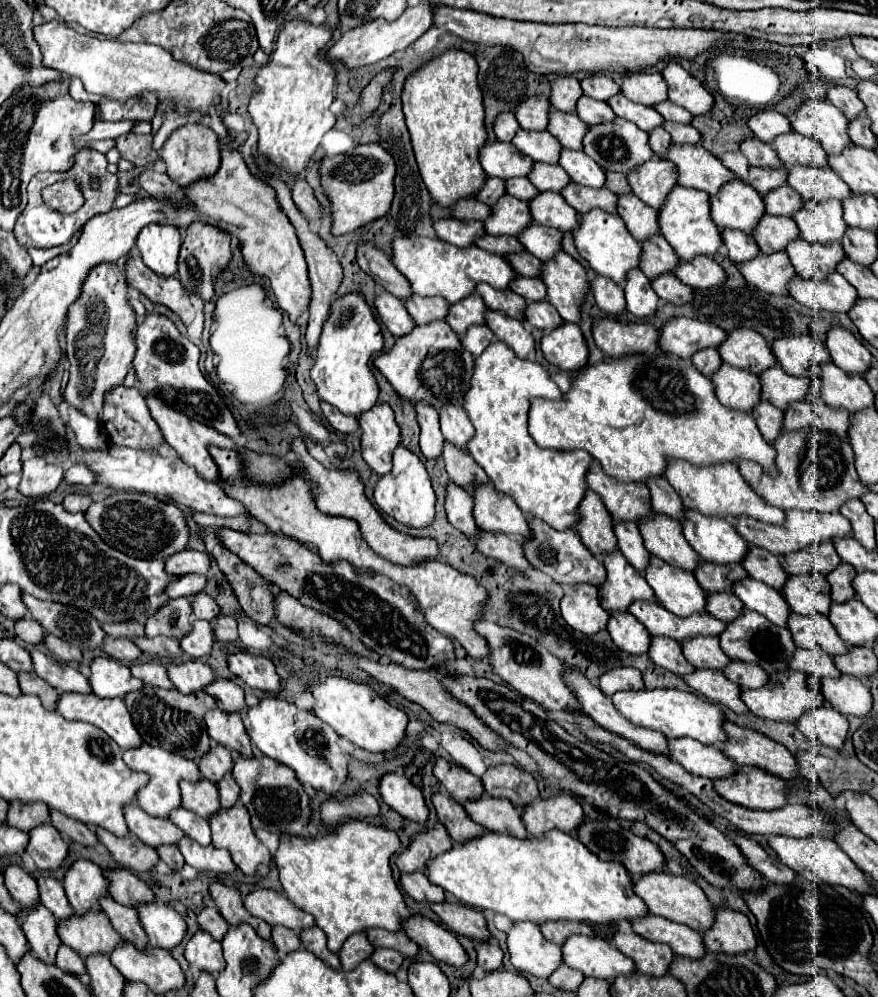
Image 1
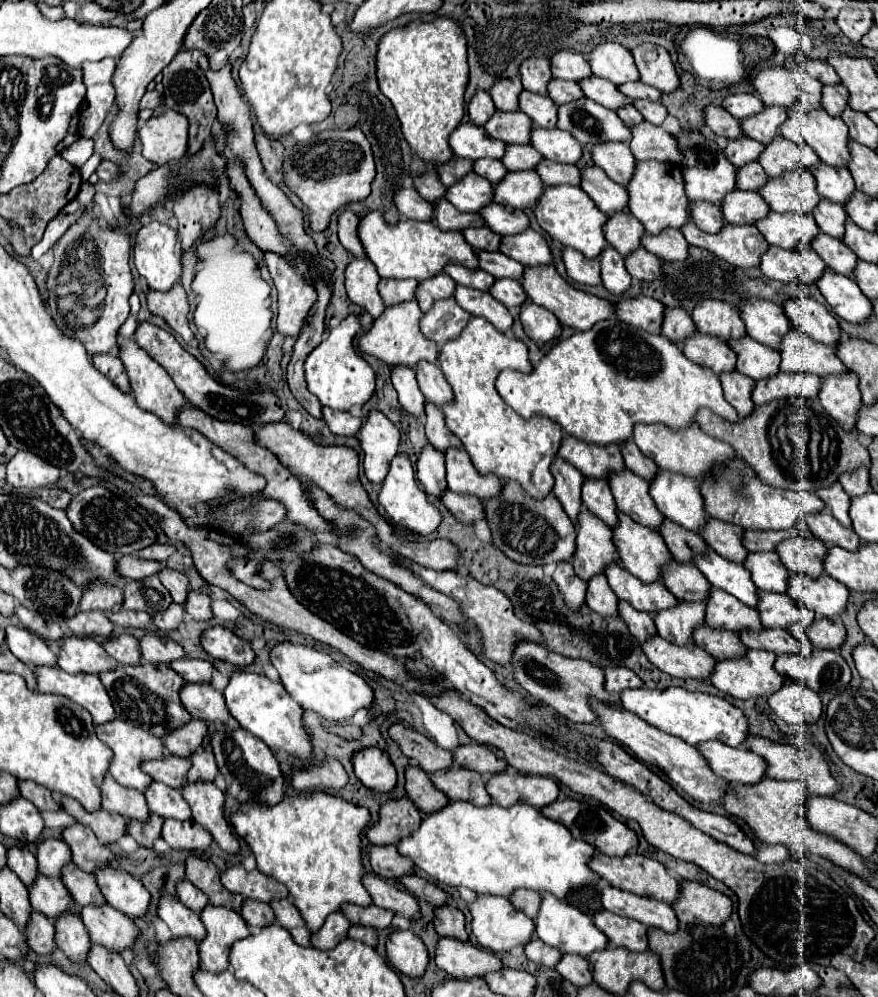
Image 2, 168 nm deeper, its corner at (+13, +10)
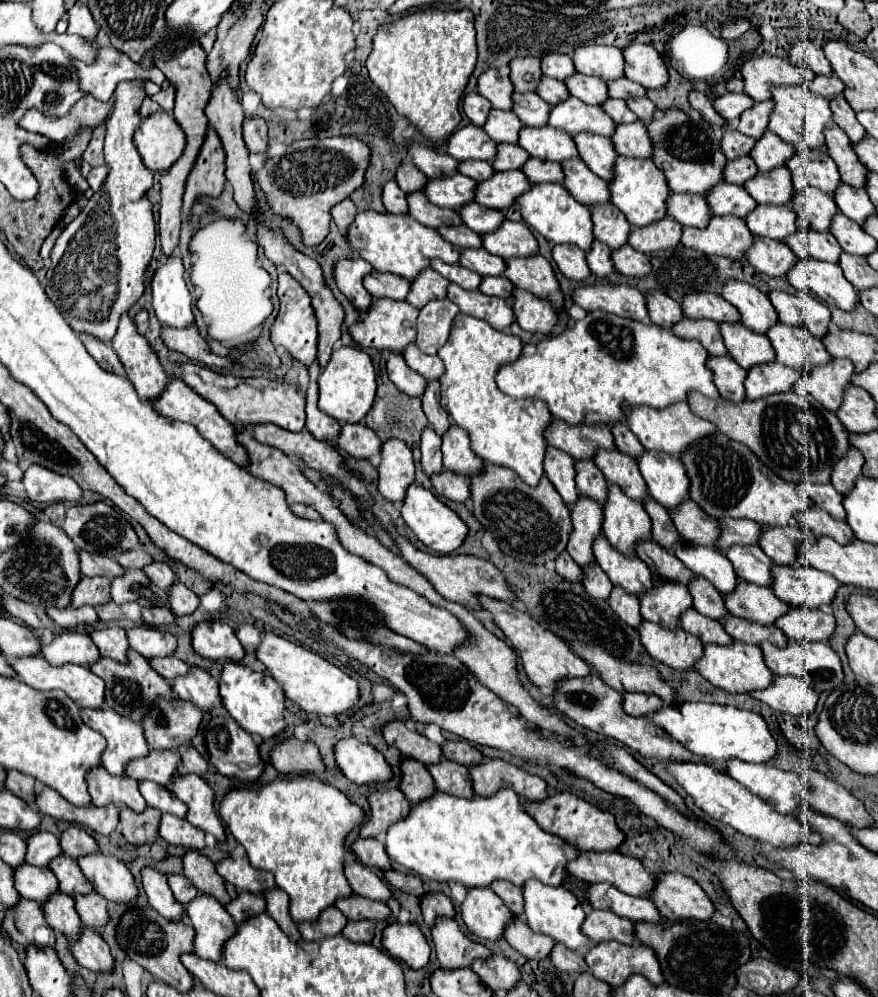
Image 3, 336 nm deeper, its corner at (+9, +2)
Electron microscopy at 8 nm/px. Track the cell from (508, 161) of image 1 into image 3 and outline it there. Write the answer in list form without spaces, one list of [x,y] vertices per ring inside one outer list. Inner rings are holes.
[[[466,125],[452,133],[448,141],[448,155],[458,161],[468,161],[468,159],[494,161],[496,143],[486,135],[482,127]]]

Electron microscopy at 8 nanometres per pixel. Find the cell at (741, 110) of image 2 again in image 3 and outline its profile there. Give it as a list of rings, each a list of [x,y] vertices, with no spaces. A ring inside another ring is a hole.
[[[726,93],[722,97],[718,97],[714,101],[716,111],[726,119],[726,121],[738,121],[738,117],[750,109],[750,105],[754,105],[754,101],[744,95],[744,93]]]

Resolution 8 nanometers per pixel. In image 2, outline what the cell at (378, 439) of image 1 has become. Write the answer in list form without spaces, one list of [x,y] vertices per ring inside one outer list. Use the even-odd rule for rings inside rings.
[[[372,411],[360,429],[360,445],[364,451],[366,477],[382,485],[390,461],[400,453],[400,429],[380,411]]]

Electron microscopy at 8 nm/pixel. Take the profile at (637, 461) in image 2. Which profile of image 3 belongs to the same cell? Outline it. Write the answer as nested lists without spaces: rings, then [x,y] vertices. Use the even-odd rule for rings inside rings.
[[[624,421],[618,425],[612,425],[612,433],[614,433],[614,443],[616,443],[618,451],[622,451],[634,459],[638,459],[642,455],[644,447],[640,445],[640,441],[634,437],[634,433],[630,431],[630,427]]]

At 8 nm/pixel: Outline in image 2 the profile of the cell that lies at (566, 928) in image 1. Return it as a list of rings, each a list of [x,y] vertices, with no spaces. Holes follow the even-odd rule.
[[[516,889],[510,897],[510,903],[524,911],[530,919],[534,919],[538,915],[538,901],[540,901],[540,895],[536,891],[530,891],[530,889]]]

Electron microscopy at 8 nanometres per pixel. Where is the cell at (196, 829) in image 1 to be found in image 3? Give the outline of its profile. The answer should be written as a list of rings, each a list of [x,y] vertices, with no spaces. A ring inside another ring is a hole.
[[[142,781],[140,783],[140,793],[150,807],[160,809],[162,813],[182,817],[182,819],[186,817],[186,803],[178,801],[178,797],[174,797],[174,793],[170,793],[168,787],[162,787],[154,781]]]

